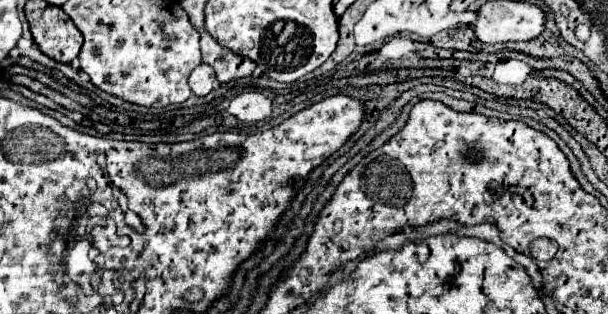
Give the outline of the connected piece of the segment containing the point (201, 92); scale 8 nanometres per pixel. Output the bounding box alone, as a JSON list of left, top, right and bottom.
[190,64,216,96]

